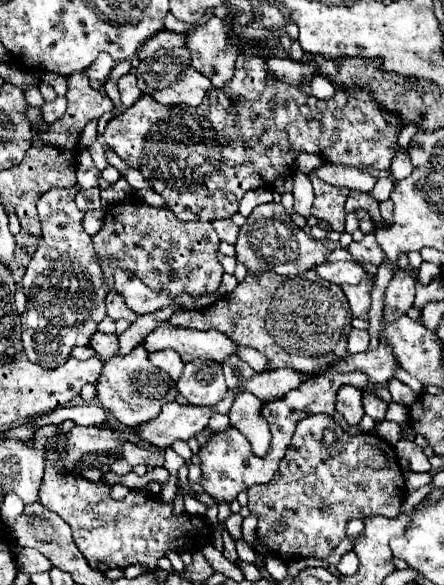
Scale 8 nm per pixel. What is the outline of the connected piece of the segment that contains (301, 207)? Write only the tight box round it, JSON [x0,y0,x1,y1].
[293,172,313,218]

